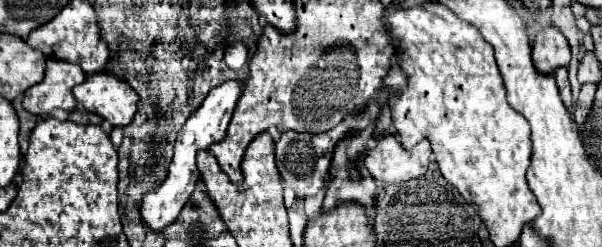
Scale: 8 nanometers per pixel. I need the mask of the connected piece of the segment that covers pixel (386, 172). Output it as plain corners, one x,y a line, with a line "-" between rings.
383,135
375,139
375,147
365,151
363,167
373,179
383,183
405,183
413,177
427,173
431,161
431,145
421,139
411,151
407,151
395,135

